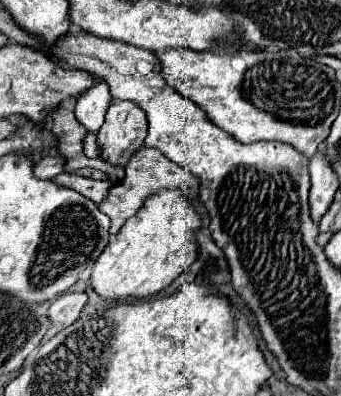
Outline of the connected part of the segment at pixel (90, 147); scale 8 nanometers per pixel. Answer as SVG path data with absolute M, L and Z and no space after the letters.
M88 133L84 141L84 154L88 158L95 158L99 155L99 150L96 142L96 136L93 133Z

